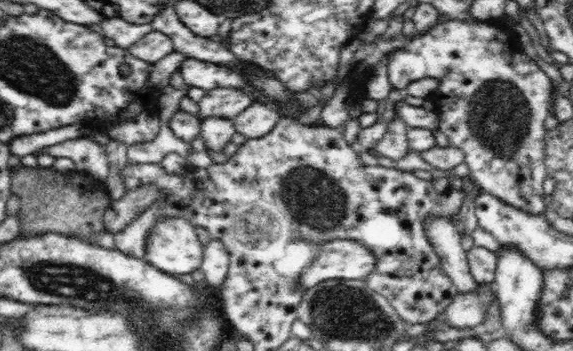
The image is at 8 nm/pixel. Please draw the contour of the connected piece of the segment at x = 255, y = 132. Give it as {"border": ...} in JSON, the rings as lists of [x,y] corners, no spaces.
{"border":[[[254,101],[232,120],[237,133],[248,139],[263,137],[283,115],[262,102]]]}

